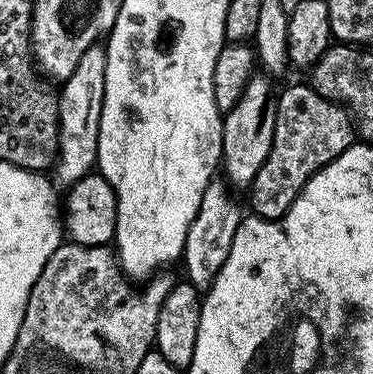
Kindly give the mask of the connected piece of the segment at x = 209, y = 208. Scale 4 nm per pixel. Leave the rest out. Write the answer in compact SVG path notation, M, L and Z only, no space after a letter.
M221 177L214 178L213 182L207 185L207 189L203 193L203 201L199 205L199 213L187 233L183 264L185 263L185 271L189 274L186 275L188 282L198 289L208 288L223 269L223 265L231 253L235 233L243 218L243 212L237 208L237 203L228 189L230 190L226 180Z

